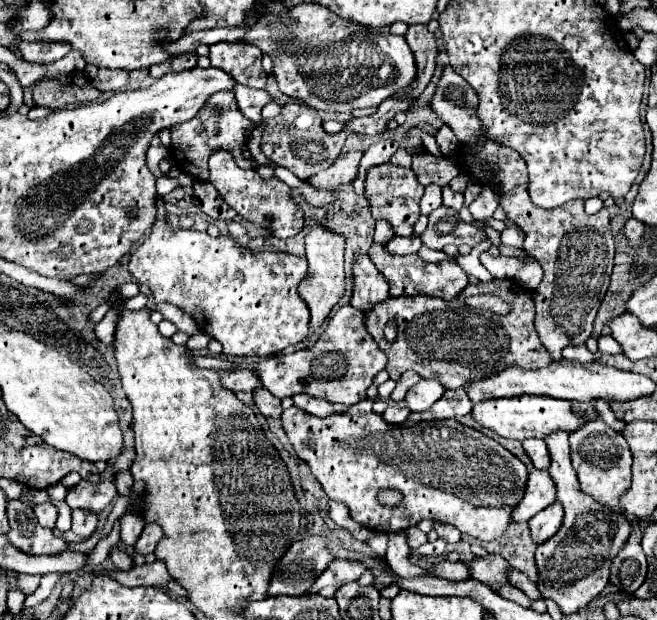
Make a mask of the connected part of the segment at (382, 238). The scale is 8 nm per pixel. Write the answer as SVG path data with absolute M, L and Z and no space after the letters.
M376 219L376 235L374 235L374 241L386 245L392 237L394 237L392 227L388 227L388 223L384 223L384 219Z

